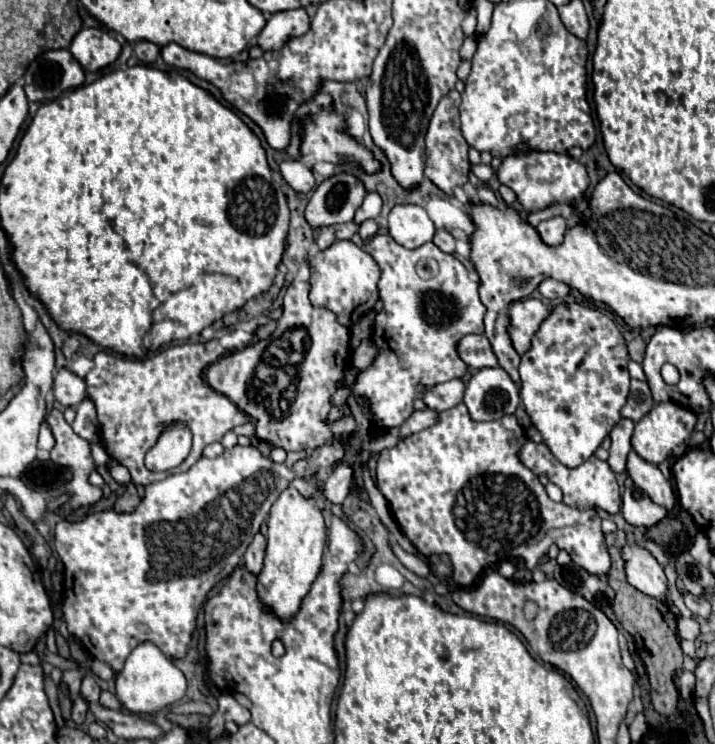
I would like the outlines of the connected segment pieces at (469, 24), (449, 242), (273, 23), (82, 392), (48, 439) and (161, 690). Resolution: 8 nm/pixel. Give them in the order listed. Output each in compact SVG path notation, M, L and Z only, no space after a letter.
M468 10L466 18L462 20L462 32L468 38L474 34L474 30L476 30L476 10Z
M438 230L436 234L434 234L434 240L432 240L442 252L448 252L448 254L452 254L454 252L454 238L452 238L452 234L450 232L446 232L446 230Z
M304 8L276 12L266 22L256 42L264 52L272 52L272 50L280 50L286 42L290 42L296 36L306 34L308 30L310 30L310 18Z
M62 368L62 370L56 372L52 392L54 392L54 398L62 406L72 406L74 408L86 398L86 384L84 384L82 378L78 378L70 370Z
M42 424L42 428L40 428L38 448L40 450L46 450L46 452L50 452L54 448L54 436L52 436L52 432L50 432L50 428L46 424Z
M144 642L144 644L136 646L130 652L122 672L118 672L118 676L116 676L116 696L120 698L122 706L132 714L154 716L162 708L178 702L184 694L186 694L184 674L174 666L174 662L170 658L166 658L160 652L158 646L154 646L150 642Z

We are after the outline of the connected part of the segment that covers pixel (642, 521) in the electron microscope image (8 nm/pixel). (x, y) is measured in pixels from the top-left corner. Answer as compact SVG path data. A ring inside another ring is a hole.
M632 486L622 492L622 514L628 524L650 528L658 524L668 514L668 510L660 504L654 504L650 496L638 486Z

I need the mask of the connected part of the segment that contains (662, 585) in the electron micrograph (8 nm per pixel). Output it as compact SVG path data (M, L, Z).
M628 544L622 548L622 560L626 570L626 580L630 586L634 586L642 594L664 600L664 594L668 590L664 570L646 548L638 544L634 546Z

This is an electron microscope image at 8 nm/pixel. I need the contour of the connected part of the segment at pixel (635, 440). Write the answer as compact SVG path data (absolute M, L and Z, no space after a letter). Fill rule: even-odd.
M670 402L656 404L640 422L636 422L634 436L632 436L632 448L646 462L660 464L672 454L674 448L678 448L678 446L682 446L682 444L686 444L690 440L694 424L696 424L696 414L690 412L688 408L682 408L682 406L670 404Z

